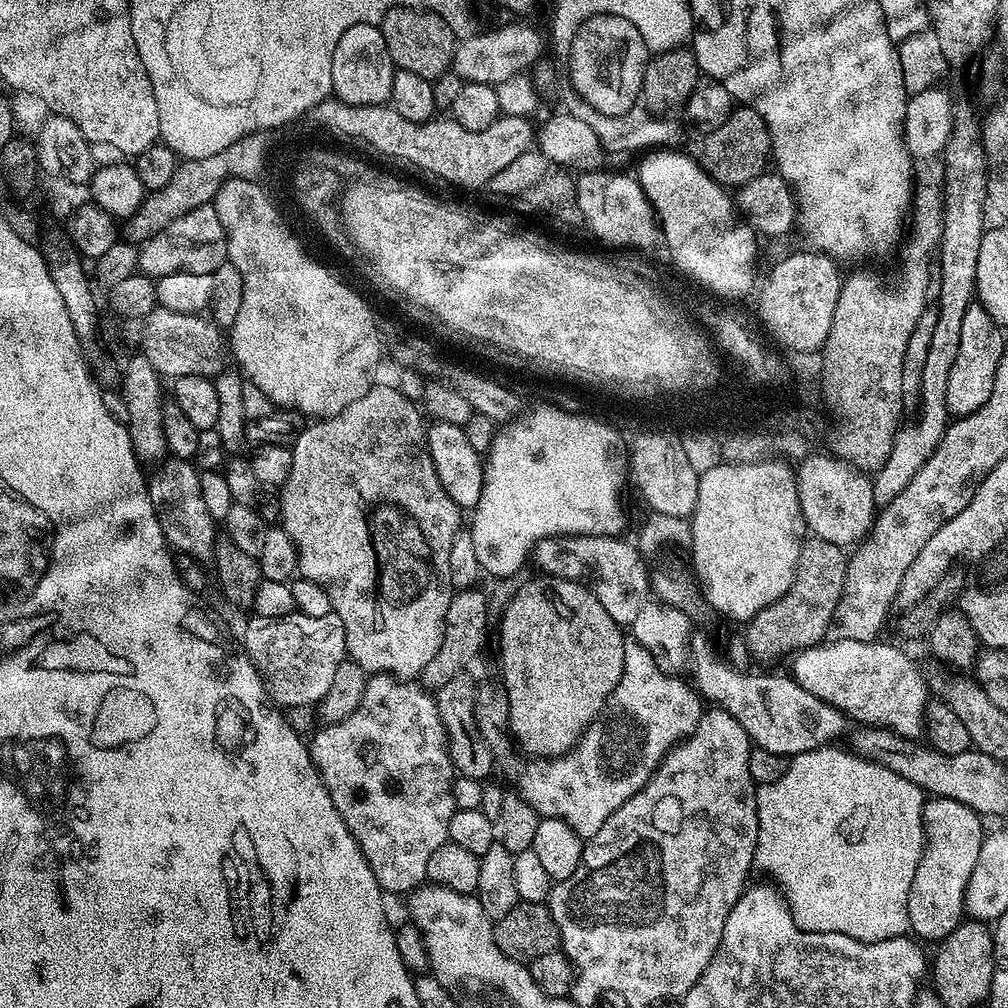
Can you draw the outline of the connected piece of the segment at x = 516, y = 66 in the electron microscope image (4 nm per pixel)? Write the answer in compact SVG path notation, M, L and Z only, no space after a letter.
M506 24L488 32L479 32L465 35L457 43L456 53L452 56L451 71L456 72L460 75L461 80L469 84L491 84L495 86L509 78L523 75L546 52L545 37L528 24Z

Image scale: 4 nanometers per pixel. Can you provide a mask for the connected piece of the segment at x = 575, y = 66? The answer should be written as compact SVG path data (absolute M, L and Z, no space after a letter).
M595 16L581 26L567 47L570 50L569 76L572 86L590 106L594 106L594 110L616 115L637 107L644 86L644 68L650 59L650 50L646 42L642 42L638 26L626 22L626 18Z

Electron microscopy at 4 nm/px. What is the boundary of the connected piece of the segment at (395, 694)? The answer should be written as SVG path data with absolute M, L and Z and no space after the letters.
M386 672L369 675L366 682L366 694L362 694L360 708L354 710L354 714L350 714L350 718L342 718L342 722L317 727L310 737L310 751L314 766L319 770L322 782L334 802L338 814L342 814L342 822L346 822L350 834L354 834L366 862L370 862L370 870L374 870L374 878L378 878L380 887L388 894L392 894L392 892L405 892L405 894L415 892L428 879L426 866L430 863L434 850L438 850L438 846L449 843L450 818L458 810L452 789L452 781L456 779L458 773L453 768L452 759L448 753L448 734L438 712L435 695L429 689L408 678L390 676Z

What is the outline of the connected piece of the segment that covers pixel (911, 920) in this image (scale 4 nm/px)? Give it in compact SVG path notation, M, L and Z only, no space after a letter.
M934 796L925 799L924 853L918 862L918 870L914 870L914 882L910 882L908 899L908 927L913 937L921 941L945 940L965 919L964 896L970 882L970 874L974 874L974 866L978 862L978 853L982 851L982 842L986 835L983 823L985 824L985 821L979 812L970 810L970 806L962 806L962 802L954 802L954 798Z

